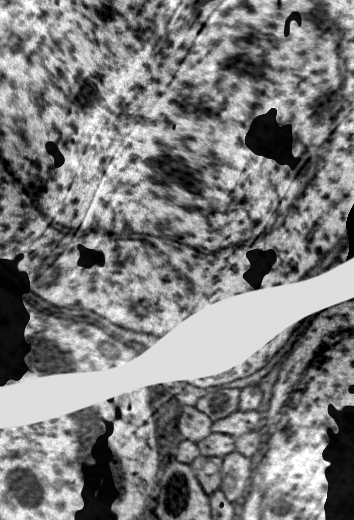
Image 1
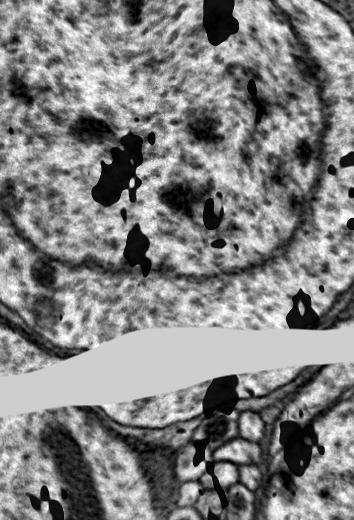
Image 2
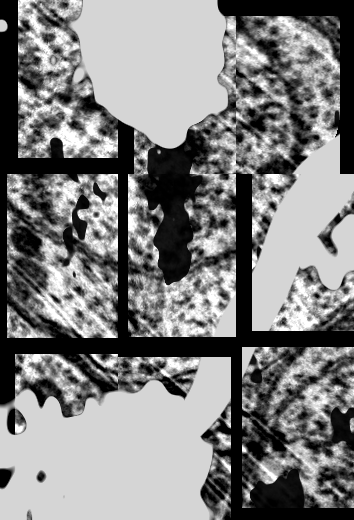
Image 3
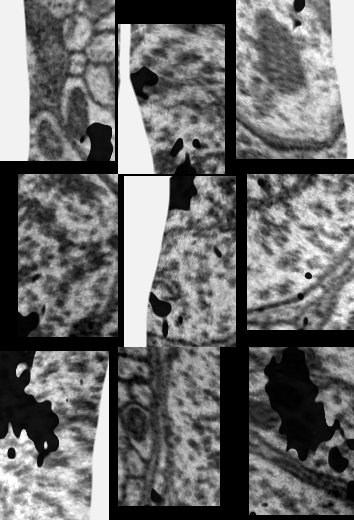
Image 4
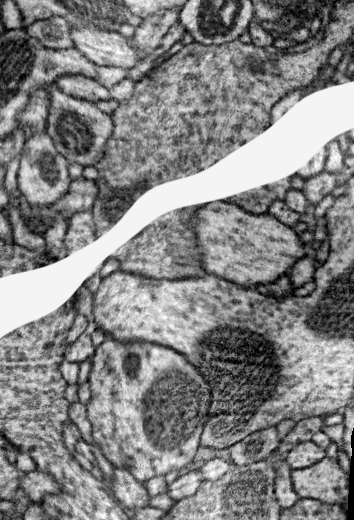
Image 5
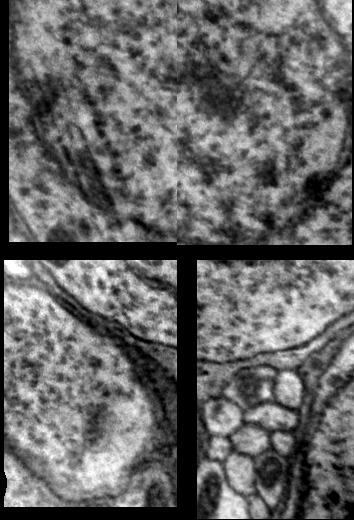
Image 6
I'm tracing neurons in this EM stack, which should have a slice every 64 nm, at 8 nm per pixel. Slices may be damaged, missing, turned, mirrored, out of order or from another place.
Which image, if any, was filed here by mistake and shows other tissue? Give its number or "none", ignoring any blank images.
5

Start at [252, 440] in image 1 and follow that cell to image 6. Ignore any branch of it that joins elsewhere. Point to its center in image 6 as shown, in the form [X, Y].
[284, 443]

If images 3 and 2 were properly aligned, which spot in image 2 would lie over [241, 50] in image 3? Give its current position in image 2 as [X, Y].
[265, 15]

